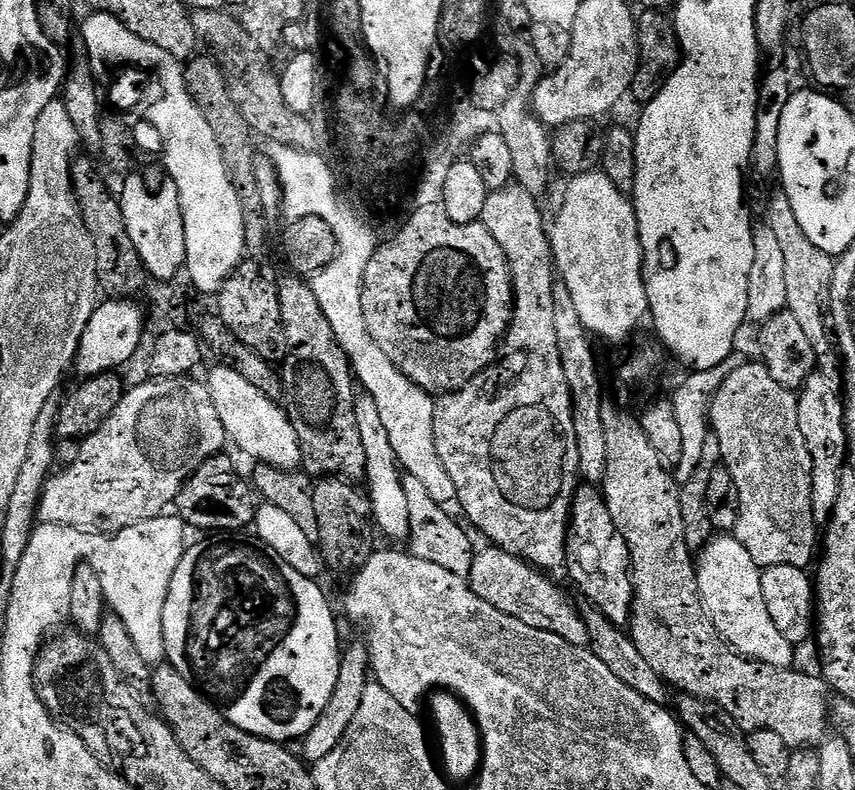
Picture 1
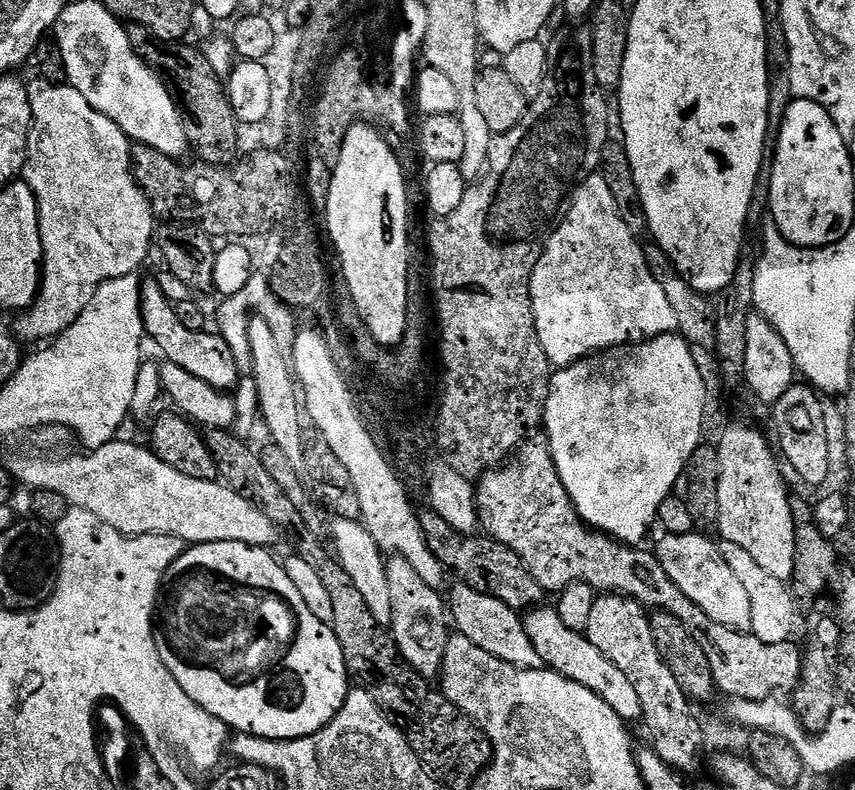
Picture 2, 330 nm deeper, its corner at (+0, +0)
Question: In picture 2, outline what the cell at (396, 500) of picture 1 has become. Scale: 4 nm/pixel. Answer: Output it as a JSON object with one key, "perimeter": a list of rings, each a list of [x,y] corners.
{"perimeter":[[[392,556],[387,561],[386,582],[390,582],[390,631],[396,639],[398,650],[418,674],[429,678],[439,677],[450,635],[450,612],[445,597],[443,600],[437,589],[426,586],[426,582],[418,578],[414,566],[410,566],[410,562],[401,556]]]}

